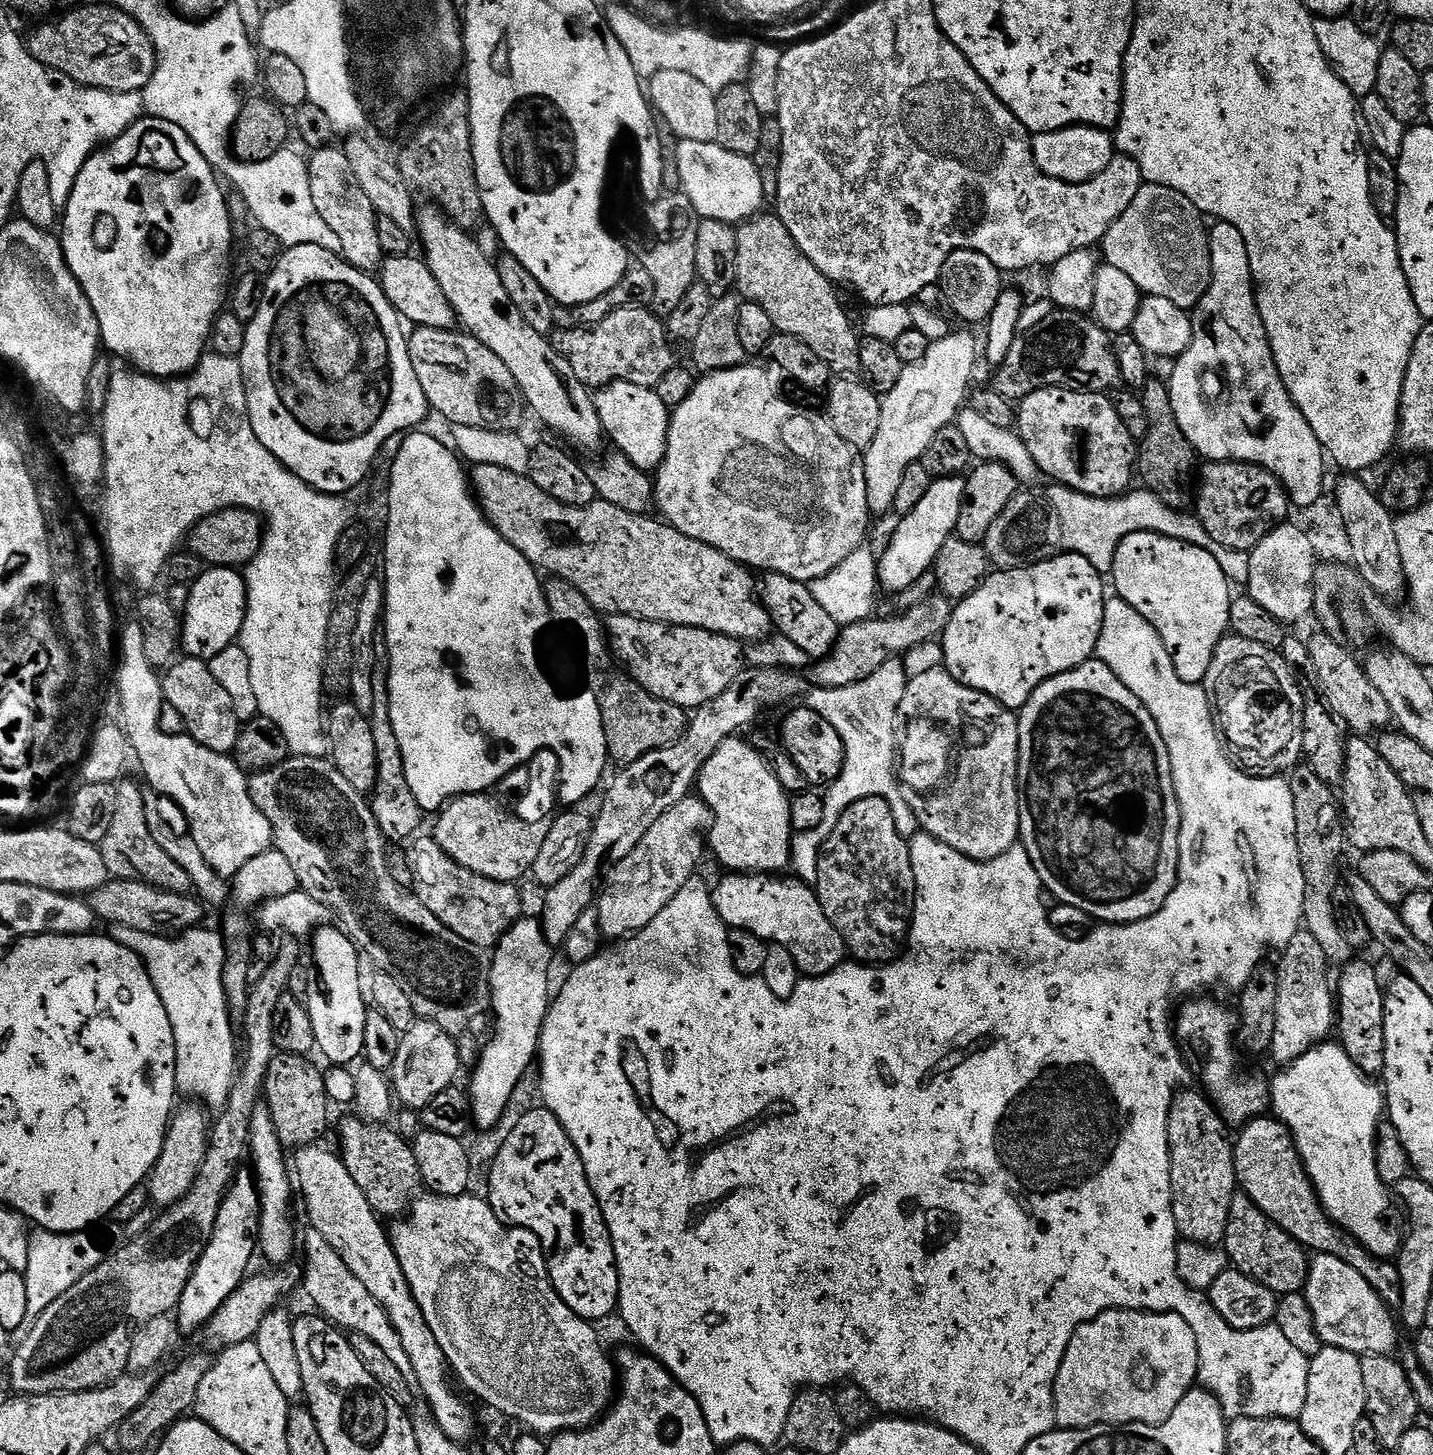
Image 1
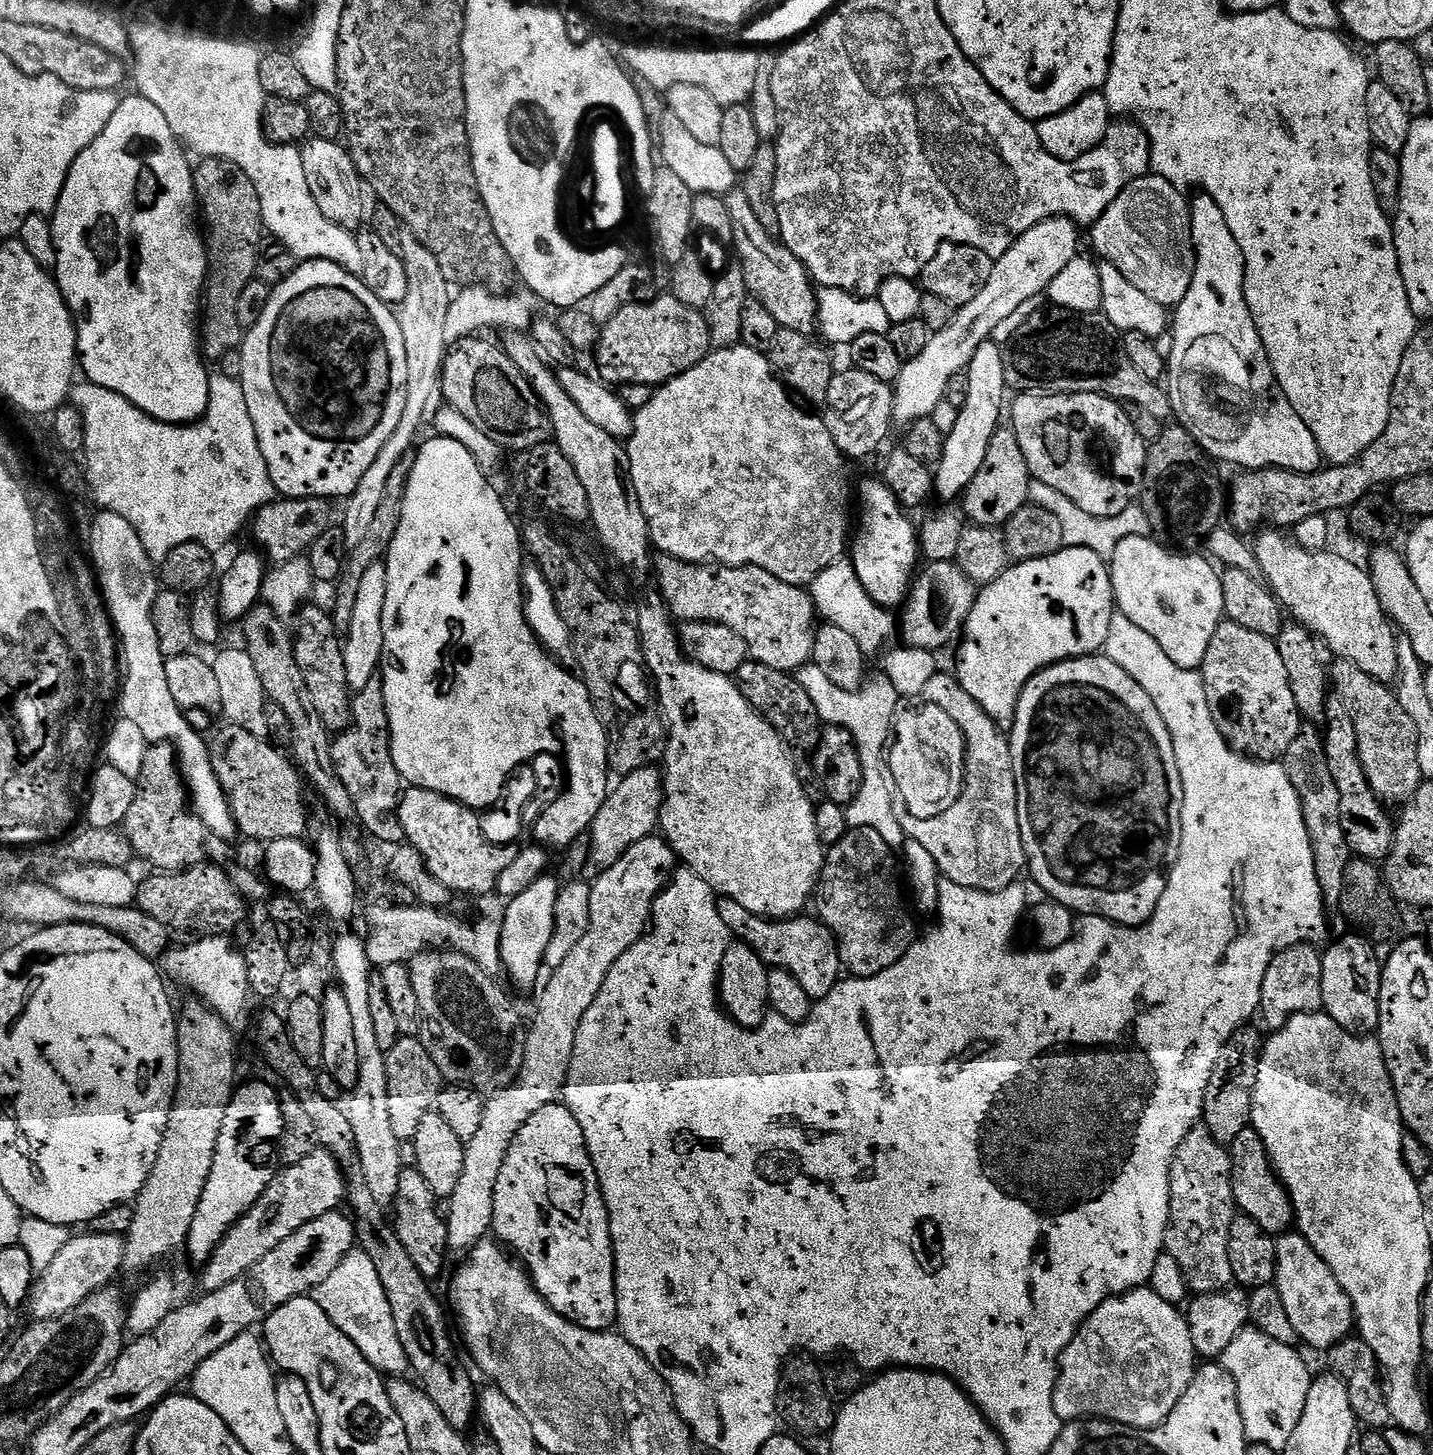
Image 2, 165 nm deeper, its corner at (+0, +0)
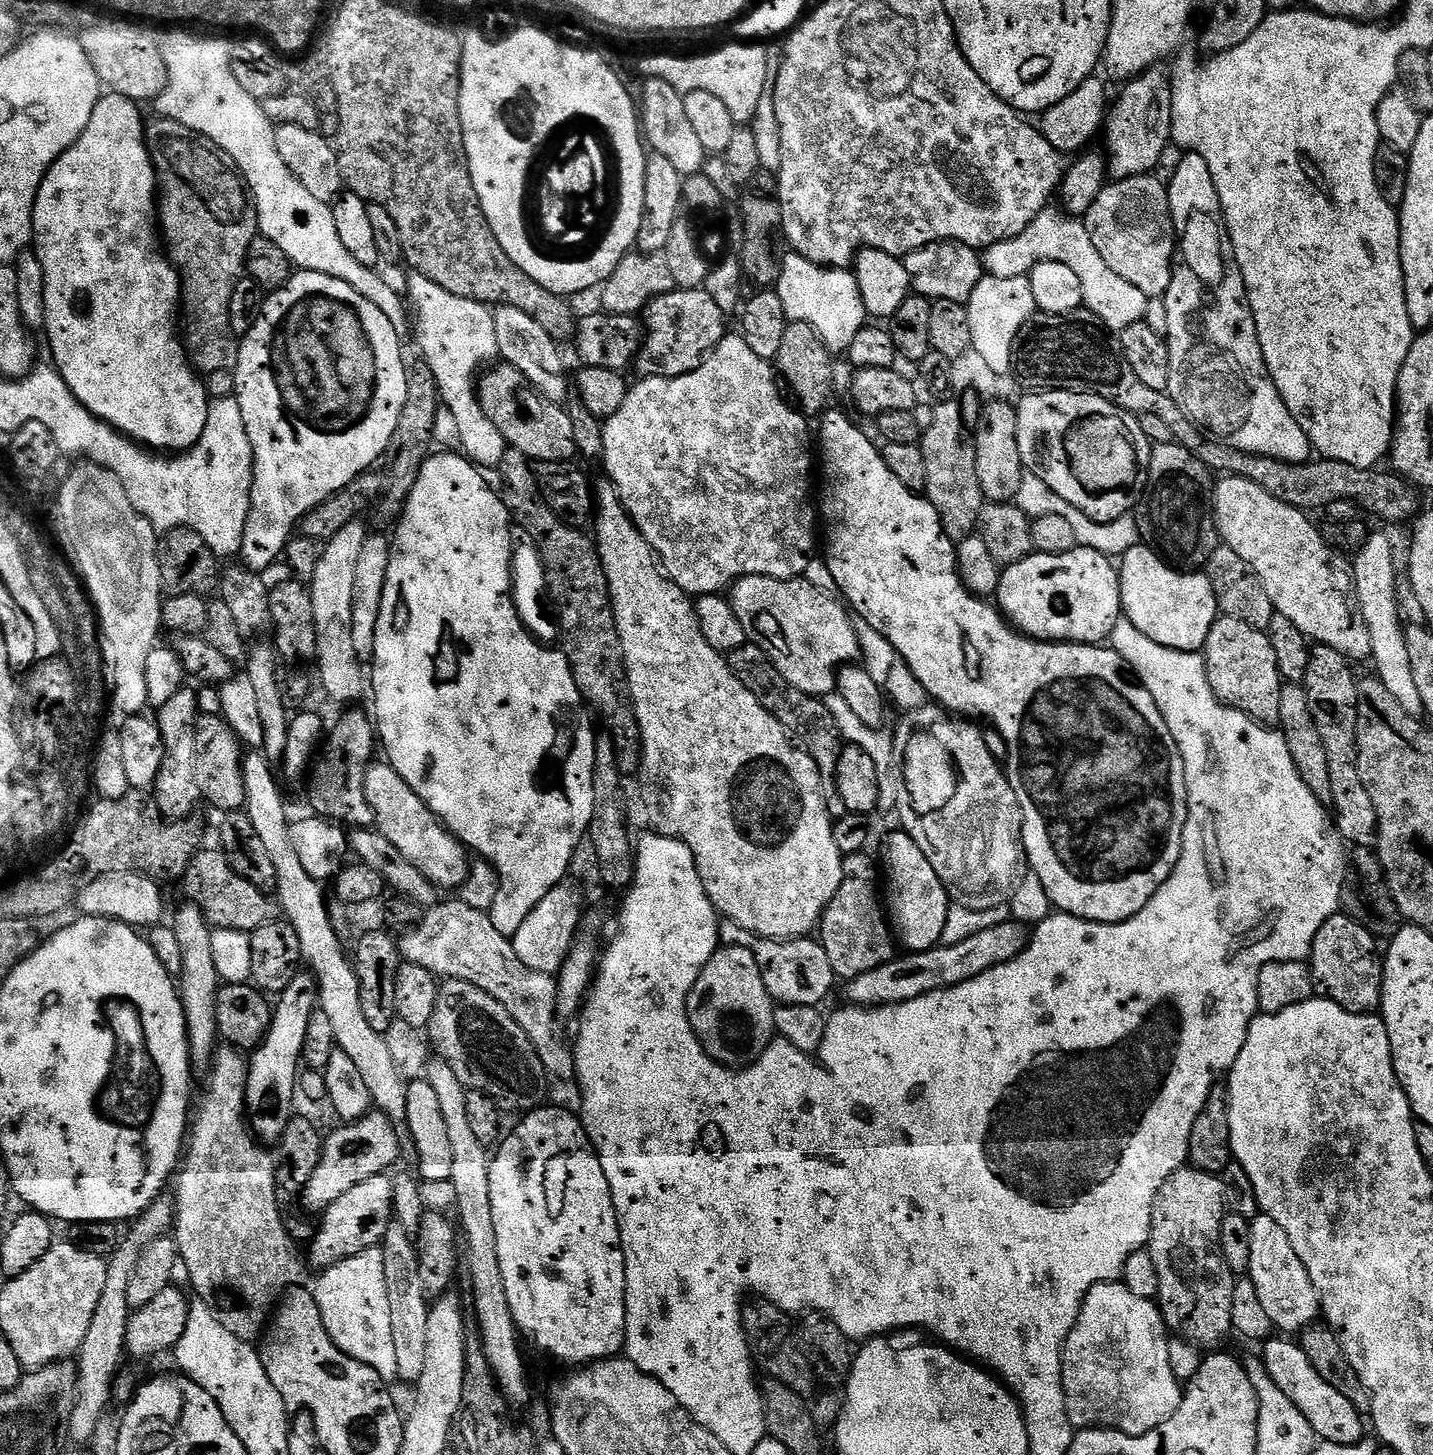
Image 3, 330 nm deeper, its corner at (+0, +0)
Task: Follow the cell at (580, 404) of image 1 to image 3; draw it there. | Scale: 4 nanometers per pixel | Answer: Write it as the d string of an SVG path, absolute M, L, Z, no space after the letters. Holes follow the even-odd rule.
M601 478L594 484L594 539L600 561L608 583L608 597L612 599L614 618L618 626L618 638L622 642L624 665L628 671L628 689L632 695L632 705L636 708L636 717L640 723L640 742L642 759L638 781L644 791L644 808L648 811L651 831L661 836L673 836L675 840L686 842L696 856L698 874L702 878L702 886L706 886L706 894L716 908L717 913L725 920L732 920L740 928L752 932L755 936L763 936L766 940L795 940L809 935L808 932L817 927L820 916L826 906L838 894L838 886L842 882L844 857L834 843L832 825L834 823L824 805L824 795L820 789L820 771L818 766L802 750L794 747L790 733L768 713L766 706L746 690L742 682L730 670L727 659L706 642L702 630L698 626L698 618L693 601L688 593L666 575L654 549L646 542L646 538L638 530L638 526L630 518L630 514L620 501L618 490L612 481Z

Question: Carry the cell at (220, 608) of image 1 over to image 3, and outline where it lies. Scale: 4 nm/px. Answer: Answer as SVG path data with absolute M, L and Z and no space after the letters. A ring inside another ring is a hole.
M300 270L265 299L258 322L240 340L240 353L236 359L234 371L236 374L235 397L242 410L242 422L246 422L246 434L250 434L250 446L254 454L250 514L238 556L244 567L252 572L264 574L275 560L279 561L283 557L284 547L288 545L298 525L309 512L313 512L319 504L326 502L332 496L337 496L346 485L369 471L373 467L372 463L384 451L387 453L391 449L392 439L398 429L398 422L406 403L409 369L406 367L405 356L400 352L398 334L394 334L394 326L390 326L386 314L382 314L382 310L378 310L374 302L362 298L362 294L354 290L354 286L338 278Z

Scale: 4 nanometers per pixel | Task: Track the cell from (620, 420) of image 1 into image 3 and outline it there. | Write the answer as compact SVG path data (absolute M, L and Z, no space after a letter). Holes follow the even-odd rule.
M497 307L494 312L496 318L496 333L498 334L498 350L500 351L499 359L503 363L514 366L517 370L531 382L536 391L541 392L547 400L564 402L569 399L570 380L564 377L564 360L560 357L557 341L550 338L550 334L546 334L546 330L542 330L542 326L538 326L538 322L534 322L534 318L530 318L530 314L522 314L522 310L514 310L513 308Z

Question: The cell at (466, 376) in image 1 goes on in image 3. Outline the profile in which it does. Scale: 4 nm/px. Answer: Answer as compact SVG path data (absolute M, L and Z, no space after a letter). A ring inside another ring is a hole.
M500 362L492 370L488 377L485 375L479 381L480 405L486 410L490 422L502 430L502 438L508 447L522 450L522 454L532 462L571 461L577 455L577 450L574 426L567 411L557 401L547 400L541 392L536 391L514 366Z

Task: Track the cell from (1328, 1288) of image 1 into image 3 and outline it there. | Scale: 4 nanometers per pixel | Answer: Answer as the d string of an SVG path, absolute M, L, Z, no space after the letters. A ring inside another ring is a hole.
M1259 1214L1250 1220L1250 1266L1246 1276L1254 1282L1254 1290L1258 1290L1258 1299L1262 1301L1273 1329L1280 1331L1281 1328L1284 1331L1281 1333L1284 1334L1300 1334L1321 1319L1320 1296L1310 1282L1310 1274L1306 1274L1306 1266L1302 1266L1302 1258L1294 1254L1290 1246L1290 1238L1286 1238L1286 1230L1282 1230L1282 1226L1274 1222L1274 1218Z

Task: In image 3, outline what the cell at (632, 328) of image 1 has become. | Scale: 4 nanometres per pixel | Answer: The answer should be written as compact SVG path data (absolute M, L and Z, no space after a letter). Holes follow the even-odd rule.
M681 288L648 303L642 313L644 342L634 361L635 371L646 376L685 376L715 350L726 335L725 313L703 288Z

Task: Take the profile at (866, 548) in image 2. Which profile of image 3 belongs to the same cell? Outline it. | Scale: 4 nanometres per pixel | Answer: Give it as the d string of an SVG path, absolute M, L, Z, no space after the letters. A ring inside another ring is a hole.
M832 411L823 413L820 436L818 432L818 460L819 463L820 460L824 463L825 496L824 505L819 505L818 512L822 517L823 527L824 524L828 527L826 567L830 574L834 574L839 595L859 619L874 626L874 630L878 630L878 634L882 634L882 638L886 638L886 642L894 646L897 657L904 660L910 670L914 670L914 678L922 682L929 697L945 713L955 714L960 718L985 716L1000 731L999 739L1002 741L1003 751L1007 753L1006 775L1018 798L1022 814L1026 864L1041 879L1051 903L1070 916L1093 920L1099 924L1117 924L1128 920L1142 911L1146 902L1150 902L1150 898L1154 898L1157 890L1164 885L1166 878L1170 878L1174 866L1180 860L1188 817L1188 795L1182 758L1170 734L1170 726L1166 726L1154 698L1150 698L1150 690L1146 690L1133 679L1128 665L1111 646L1034 640L1007 623L1004 613L995 603L969 592L956 571L956 544L944 533L943 524L931 502L923 495L906 490L906 486L902 486L902 482L898 482L898 477L891 472L890 466L886 466L881 449L872 445L871 438L862 429L855 428L846 413Z

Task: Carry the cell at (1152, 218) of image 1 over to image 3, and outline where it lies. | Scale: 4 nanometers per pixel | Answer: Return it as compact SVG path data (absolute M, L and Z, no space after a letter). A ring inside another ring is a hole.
M1149 174L1105 183L1094 206L1082 219L1098 254L1102 254L1114 274L1126 278L1130 286L1138 286L1149 298L1164 297L1178 256L1178 237L1163 179Z

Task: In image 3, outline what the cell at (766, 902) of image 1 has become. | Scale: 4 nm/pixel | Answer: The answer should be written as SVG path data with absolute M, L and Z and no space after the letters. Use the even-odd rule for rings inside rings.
M720 920L720 944L730 947L745 947L754 954L758 969L762 970L762 982L777 1005L794 1006L823 1005L823 1000L832 992L832 983L837 983L836 972L826 958L826 950L816 938L797 938L795 940L766 940L740 928L732 920Z

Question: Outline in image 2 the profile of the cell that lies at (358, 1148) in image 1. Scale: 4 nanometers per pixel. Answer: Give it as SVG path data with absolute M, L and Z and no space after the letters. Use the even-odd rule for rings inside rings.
M405 1167L400 1174L398 1194L394 1205L394 1227L398 1234L398 1242L406 1246L406 1254L418 1266L418 1274L425 1276L428 1281L435 1281L435 1276L444 1272L444 1255L449 1255L448 1226L442 1219L442 1212L436 1209L438 1197L430 1186L426 1186L426 1178L417 1172L415 1167Z

